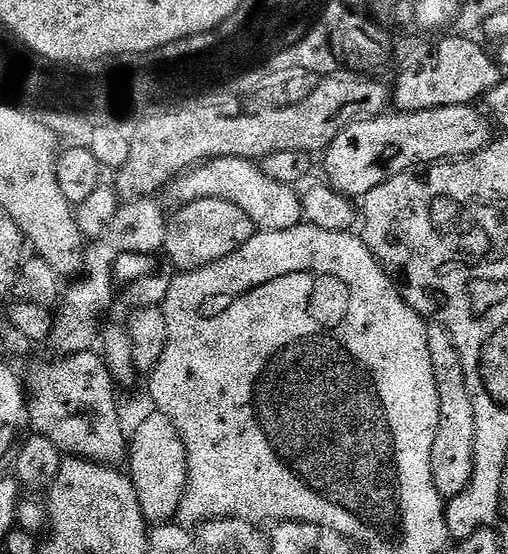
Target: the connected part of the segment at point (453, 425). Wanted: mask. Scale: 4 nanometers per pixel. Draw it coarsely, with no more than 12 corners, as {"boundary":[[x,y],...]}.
{"boundary":[[427,325],[438,390],[430,474],[438,494],[474,478],[476,415],[450,330]]}

